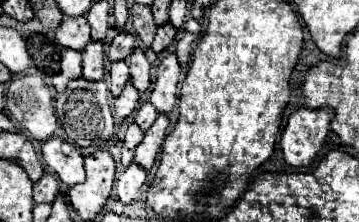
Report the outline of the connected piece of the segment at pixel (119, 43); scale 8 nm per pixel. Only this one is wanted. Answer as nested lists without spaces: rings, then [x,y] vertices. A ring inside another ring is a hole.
[[[119,31],[115,35],[115,39],[107,47],[107,57],[109,57],[109,61],[125,59],[125,57],[131,55],[133,47],[135,47],[135,37],[131,33],[127,33],[127,31]]]

